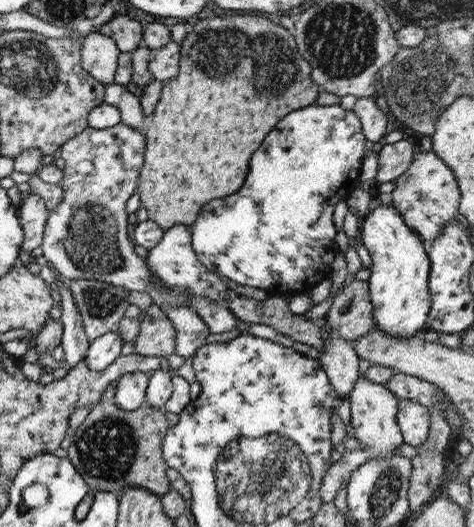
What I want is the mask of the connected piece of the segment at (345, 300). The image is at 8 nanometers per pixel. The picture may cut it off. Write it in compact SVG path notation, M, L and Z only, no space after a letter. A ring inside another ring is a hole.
M355 279L331 303L323 319L340 339L352 343L375 327L366 281Z

